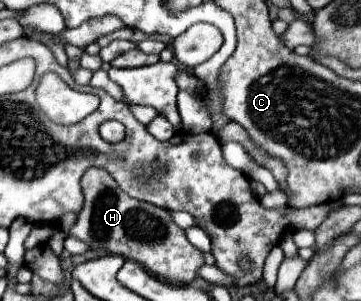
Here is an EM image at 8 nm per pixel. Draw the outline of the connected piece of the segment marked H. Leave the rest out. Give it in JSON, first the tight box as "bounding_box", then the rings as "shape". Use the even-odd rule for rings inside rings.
{"bounding_box":[68,169,204,285],"shape":[[[88,169],[82,177],[84,207],[78,221],[68,231],[70,237],[84,241],[92,251],[106,251],[138,261],[150,275],[164,279],[170,285],[188,285],[198,279],[198,269],[204,265],[202,251],[198,251],[172,221],[170,211],[142,203],[122,193],[116,181],[104,169]]]}

